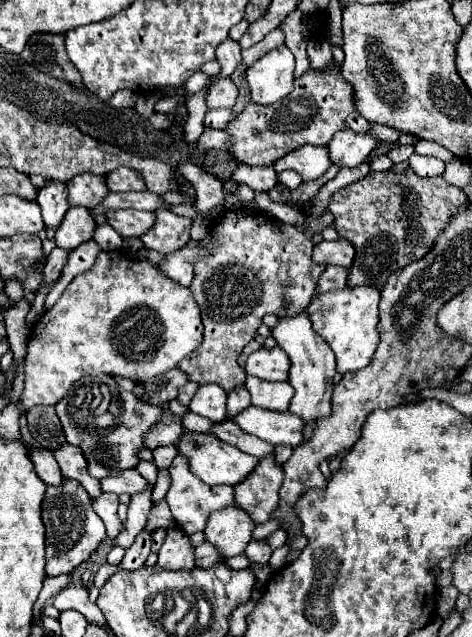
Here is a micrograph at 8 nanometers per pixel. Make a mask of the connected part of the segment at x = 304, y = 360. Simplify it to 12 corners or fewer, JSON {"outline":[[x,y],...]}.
{"outline":[[307,314],[273,338],[291,360],[289,412],[331,416],[335,356]]}

